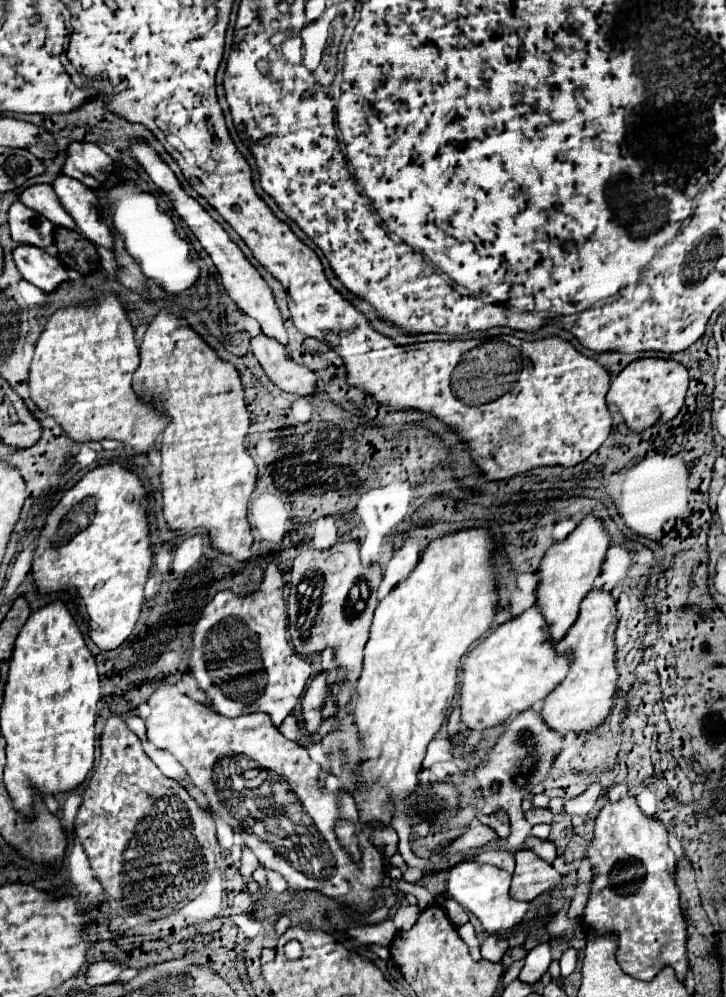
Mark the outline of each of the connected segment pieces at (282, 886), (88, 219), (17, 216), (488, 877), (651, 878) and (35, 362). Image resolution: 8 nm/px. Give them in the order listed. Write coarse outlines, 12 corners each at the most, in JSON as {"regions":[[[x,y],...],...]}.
{"regions":[[[274,871],[266,873],[272,893],[286,891],[286,881]],[[58,175],[52,189],[78,233],[112,249],[94,191]],[[20,201],[8,209],[16,243],[48,247],[54,225]],[[480,863],[448,873],[448,895],[490,933],[520,923],[510,873]],[[608,799],[582,925],[624,973],[684,981],[686,923],[662,821]],[[116,293],[48,317],[30,399],[73,441],[140,453],[166,415],[132,389]]]}

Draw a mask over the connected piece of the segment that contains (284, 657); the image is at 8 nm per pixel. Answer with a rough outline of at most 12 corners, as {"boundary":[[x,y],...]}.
{"boundary":[[284,579],[218,591],[190,671],[224,717],[280,725],[310,663],[288,643]]}

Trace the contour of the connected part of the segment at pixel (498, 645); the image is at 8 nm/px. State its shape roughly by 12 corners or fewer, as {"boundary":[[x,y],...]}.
{"boundary":[[538,605],[462,659],[462,723],[486,729],[568,673]]}

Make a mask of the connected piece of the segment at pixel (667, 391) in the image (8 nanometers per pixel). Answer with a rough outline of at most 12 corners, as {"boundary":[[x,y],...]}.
{"boundary":[[644,357],[612,379],[616,403],[634,431],[674,419],[688,369]]}

